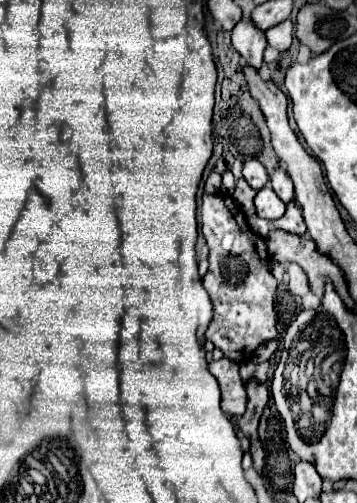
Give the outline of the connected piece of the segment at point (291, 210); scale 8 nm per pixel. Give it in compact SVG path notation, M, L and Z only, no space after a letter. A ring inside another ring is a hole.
M294 200L286 206L286 214L280 220L274 222L274 228L276 230L284 230L288 234L296 234L296 236L304 236L306 234L306 224L304 224L302 212L296 206Z

